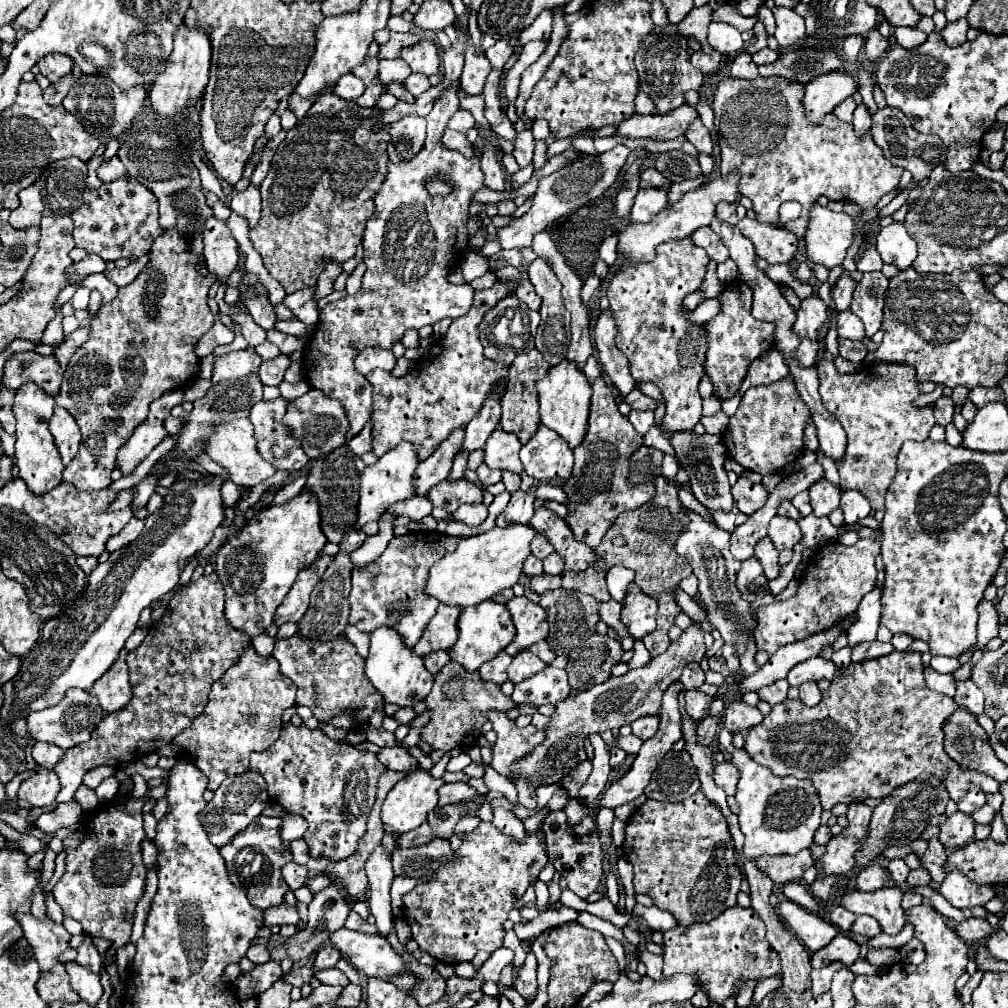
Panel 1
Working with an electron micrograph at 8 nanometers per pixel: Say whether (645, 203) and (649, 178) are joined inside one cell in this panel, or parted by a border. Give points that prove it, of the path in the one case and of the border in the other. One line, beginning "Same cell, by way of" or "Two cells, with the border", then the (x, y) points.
Two cells, with the border (639, 188), (658, 188), (665, 186), (670, 187)

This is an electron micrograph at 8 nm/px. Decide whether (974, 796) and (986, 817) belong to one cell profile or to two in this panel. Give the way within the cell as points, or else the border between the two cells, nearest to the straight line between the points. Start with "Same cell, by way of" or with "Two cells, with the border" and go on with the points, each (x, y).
Two cells, with the border (971, 815), (972, 811), (975, 811), (977, 808), (980, 808), (982, 805), (986, 804)

